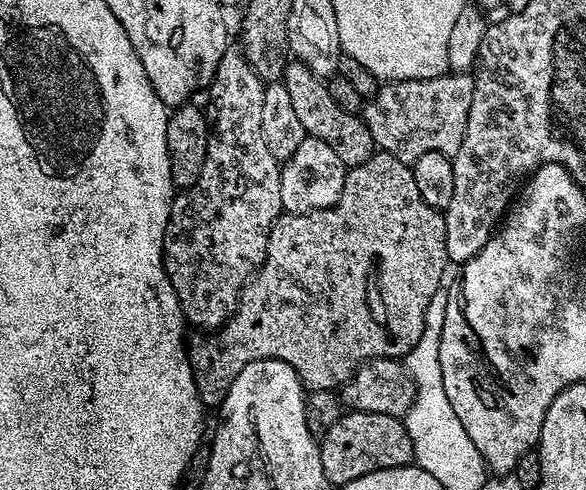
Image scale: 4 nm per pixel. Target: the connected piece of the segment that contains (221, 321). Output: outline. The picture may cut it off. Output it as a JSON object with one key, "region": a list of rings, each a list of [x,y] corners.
{"region":[[[226,50],[207,87],[207,92],[209,91],[210,95],[209,107],[207,106],[209,140],[205,150],[203,169],[199,173],[197,180],[193,182],[192,187],[188,188],[184,193],[178,194],[169,208],[169,220],[167,221],[165,240],[163,241],[165,272],[177,294],[182,316],[188,322],[190,319],[197,326],[194,328],[197,329],[219,329],[233,316],[233,312],[237,310],[237,300],[241,298],[241,288],[245,286],[247,280],[254,274],[255,269],[261,266],[261,260],[266,258],[269,250],[269,234],[273,228],[273,223],[277,220],[277,216],[282,214],[283,211],[281,205],[281,167],[279,166],[279,161],[271,153],[271,149],[267,149],[267,141],[263,141],[263,129],[261,128],[265,88],[266,84],[261,76],[255,73],[255,69],[251,64],[245,62],[245,56],[240,50]]]}

